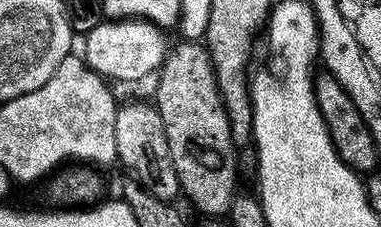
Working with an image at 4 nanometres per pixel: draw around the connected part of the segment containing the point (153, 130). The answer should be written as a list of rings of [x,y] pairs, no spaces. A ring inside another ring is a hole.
[[[132,100],[129,104],[121,103],[117,107],[114,118],[114,146],[119,167],[124,167],[129,177],[139,180],[141,186],[154,198],[172,202],[175,201],[175,196],[181,195],[178,174],[174,174],[174,162],[170,158],[170,146],[166,142],[166,126],[162,126],[162,114],[155,103]]]

